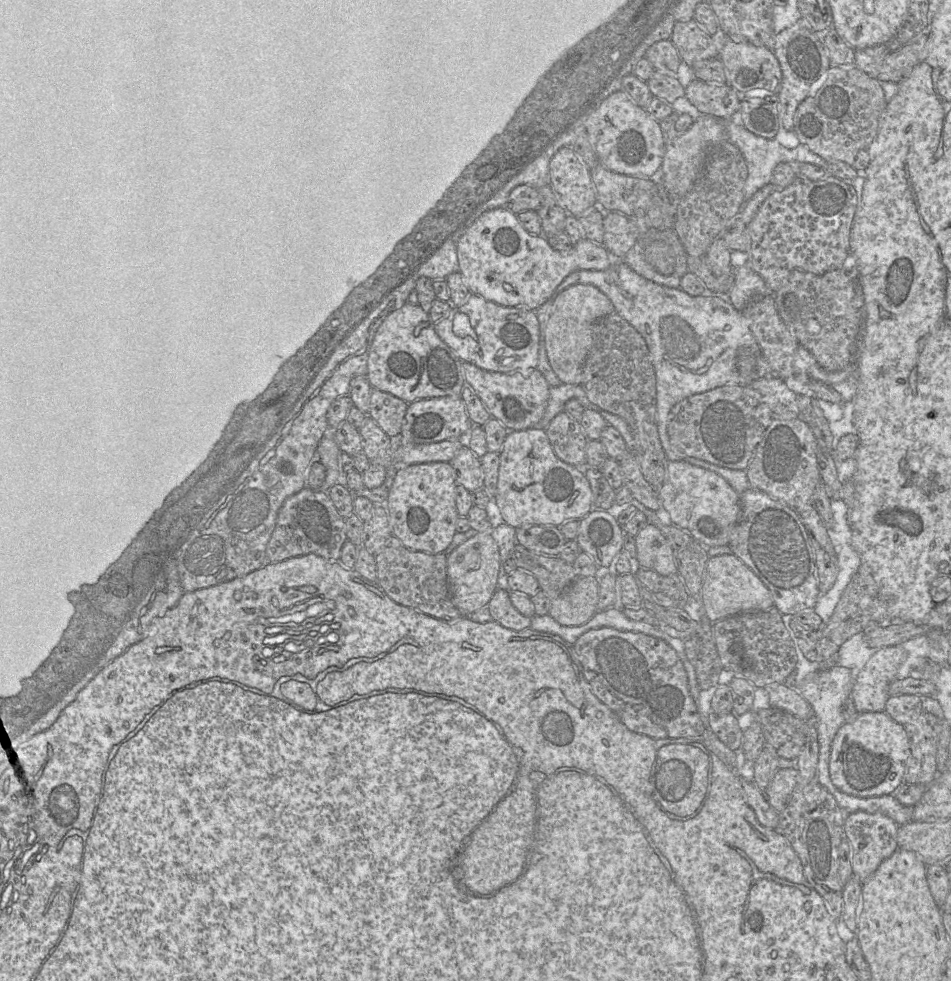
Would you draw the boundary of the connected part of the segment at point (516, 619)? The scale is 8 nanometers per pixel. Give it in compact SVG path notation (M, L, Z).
M498 588L494 592L488 608L492 616L492 621L508 629L521 631L530 628L532 618L526 617L516 610L510 600L509 591L507 590Z

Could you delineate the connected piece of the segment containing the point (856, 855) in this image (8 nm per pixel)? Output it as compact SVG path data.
M857 811L846 815L844 835L851 846L853 877L861 881L869 879L881 863L899 849L898 828L899 826L891 818L881 813Z

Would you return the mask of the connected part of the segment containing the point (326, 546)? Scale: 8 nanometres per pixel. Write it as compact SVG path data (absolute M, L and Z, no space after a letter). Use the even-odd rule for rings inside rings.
M305 487L286 499L279 510L275 529L267 545L267 562L278 563L306 555L339 561L347 539L345 519L334 506L328 492Z

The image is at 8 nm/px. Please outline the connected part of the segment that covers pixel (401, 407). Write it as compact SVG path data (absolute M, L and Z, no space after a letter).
M372 387L368 416L391 438L399 438L408 403Z

